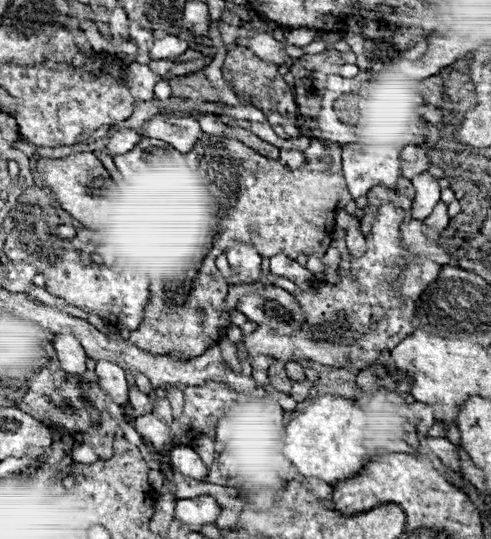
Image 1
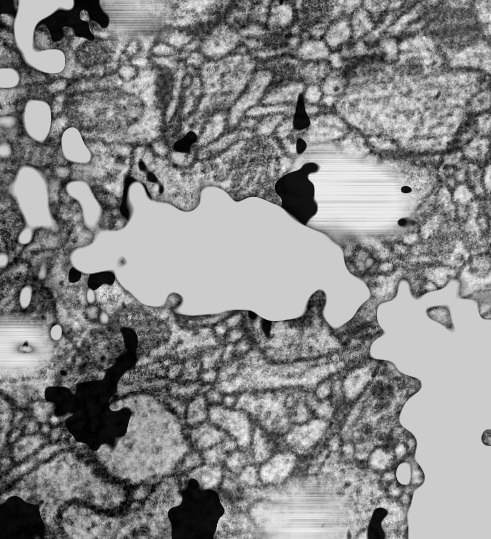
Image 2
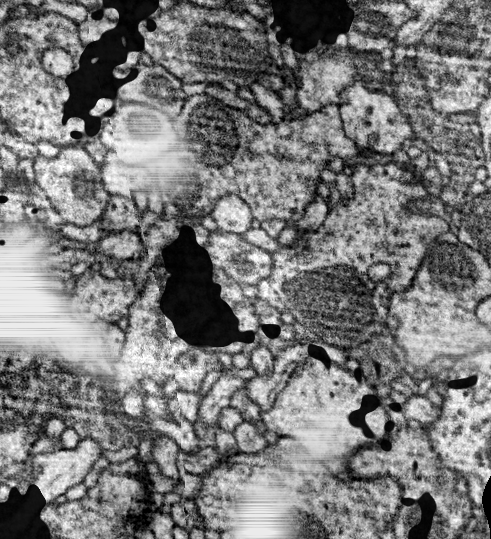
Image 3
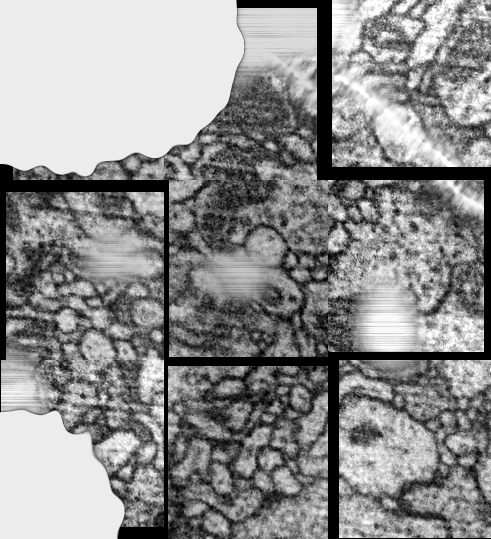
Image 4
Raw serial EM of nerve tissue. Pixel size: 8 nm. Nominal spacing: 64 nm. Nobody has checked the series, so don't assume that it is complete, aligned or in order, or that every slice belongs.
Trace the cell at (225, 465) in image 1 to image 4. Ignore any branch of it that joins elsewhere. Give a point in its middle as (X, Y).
(269, 460)

